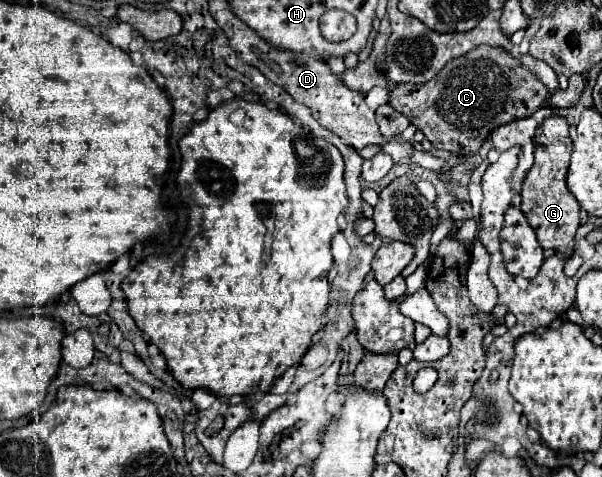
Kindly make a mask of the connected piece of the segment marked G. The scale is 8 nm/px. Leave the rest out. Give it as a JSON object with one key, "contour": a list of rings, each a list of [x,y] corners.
{"contour":[[[558,114],[546,116],[536,126],[534,144],[536,144],[534,164],[528,170],[520,190],[520,196],[522,196],[520,210],[526,216],[528,224],[534,228],[542,248],[554,248],[556,252],[570,256],[574,252],[574,234],[580,226],[580,218],[578,218],[580,204],[566,186],[566,174],[568,174],[570,152],[572,152],[568,120]]]}

